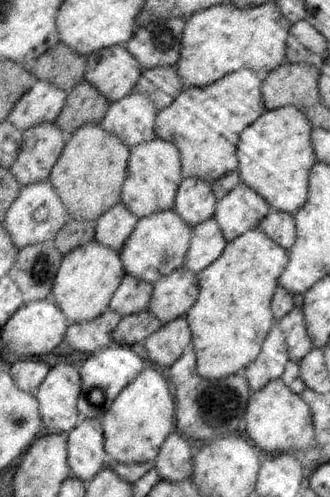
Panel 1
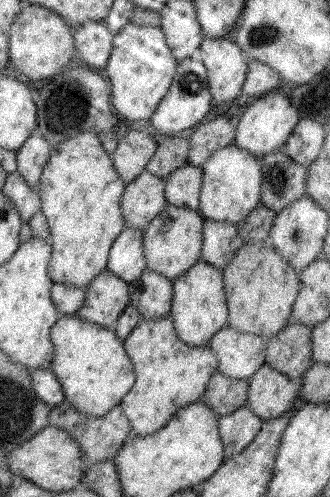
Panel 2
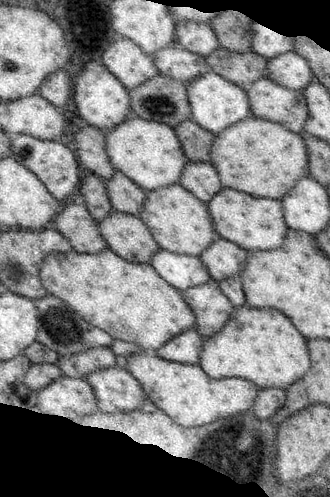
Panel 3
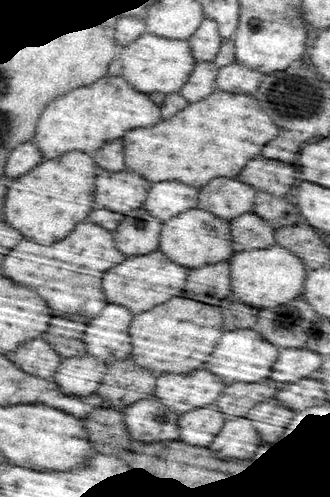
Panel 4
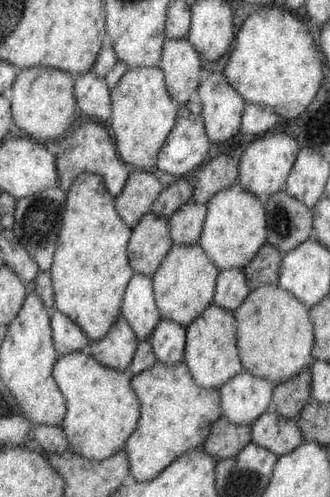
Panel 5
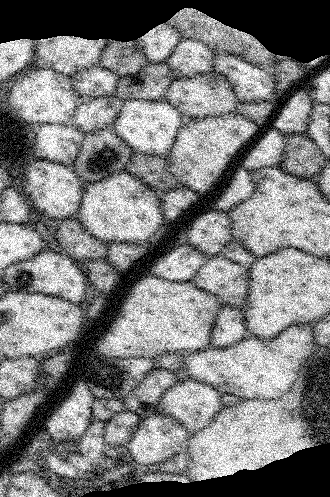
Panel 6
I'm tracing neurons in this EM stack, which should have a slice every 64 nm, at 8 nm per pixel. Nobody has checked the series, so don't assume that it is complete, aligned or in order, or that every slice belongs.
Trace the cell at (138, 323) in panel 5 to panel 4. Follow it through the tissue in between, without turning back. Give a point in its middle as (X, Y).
(166, 200)

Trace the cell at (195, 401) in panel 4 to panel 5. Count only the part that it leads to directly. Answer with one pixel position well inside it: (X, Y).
(329, 318)

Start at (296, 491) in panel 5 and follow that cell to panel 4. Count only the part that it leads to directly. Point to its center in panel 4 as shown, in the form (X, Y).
(40, 438)

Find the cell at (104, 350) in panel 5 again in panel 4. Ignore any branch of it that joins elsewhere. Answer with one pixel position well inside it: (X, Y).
(122, 190)

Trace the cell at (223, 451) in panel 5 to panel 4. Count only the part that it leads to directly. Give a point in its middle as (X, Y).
(64, 333)

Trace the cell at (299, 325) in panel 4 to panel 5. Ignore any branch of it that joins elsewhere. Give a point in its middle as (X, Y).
(289, 224)

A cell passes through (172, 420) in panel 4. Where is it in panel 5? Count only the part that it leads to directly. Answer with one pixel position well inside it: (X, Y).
(328, 378)

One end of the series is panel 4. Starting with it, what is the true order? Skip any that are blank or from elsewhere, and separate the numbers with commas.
4, 2, 1, 6, 3, 5

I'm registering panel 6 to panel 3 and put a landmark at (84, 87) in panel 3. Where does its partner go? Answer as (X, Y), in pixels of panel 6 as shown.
(39, 190)

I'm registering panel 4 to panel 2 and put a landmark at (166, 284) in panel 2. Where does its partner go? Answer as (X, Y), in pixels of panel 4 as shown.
(149, 246)

